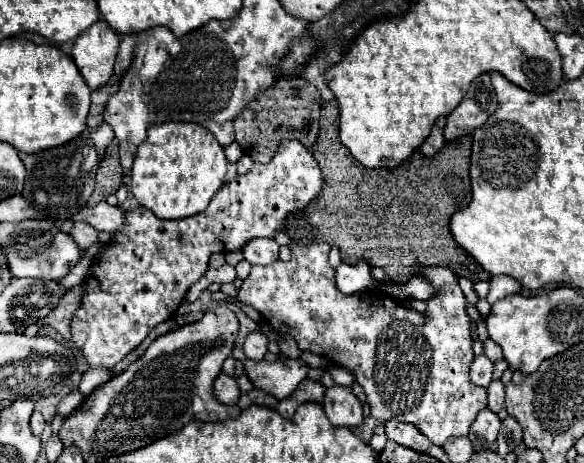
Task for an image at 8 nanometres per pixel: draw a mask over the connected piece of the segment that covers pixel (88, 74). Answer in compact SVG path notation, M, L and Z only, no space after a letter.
M99 20L77 36L75 46L71 50L71 58L77 64L89 88L97 90L111 78L117 52L119 34L115 34L115 30L107 26L107 22Z

